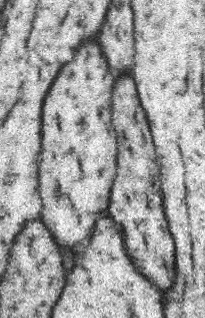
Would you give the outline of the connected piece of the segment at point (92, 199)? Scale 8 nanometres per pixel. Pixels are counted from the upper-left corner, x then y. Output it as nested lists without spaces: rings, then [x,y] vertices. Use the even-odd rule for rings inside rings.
[[[94,42],[94,44],[86,44],[86,46],[82,46],[82,48],[76,50],[72,62],[68,62],[68,64],[62,66],[62,72],[60,72],[60,74],[54,79],[54,82],[52,82],[52,88],[50,88],[50,92],[46,94],[46,99],[42,106],[41,157],[39,158],[40,168],[38,168],[38,178],[40,178],[40,186],[38,187],[43,206],[40,217],[41,221],[45,222],[50,234],[53,235],[56,244],[58,244],[59,247],[68,246],[74,254],[78,252],[78,249],[76,248],[90,238],[90,234],[92,234],[92,230],[94,230],[94,222],[96,222],[96,218],[100,216],[100,212],[102,210],[109,210],[110,190],[114,178],[116,178],[116,162],[118,156],[118,139],[111,117],[111,99],[114,90],[114,82],[115,75],[111,72],[108,61],[103,57],[101,46],[98,46],[98,42]]]

